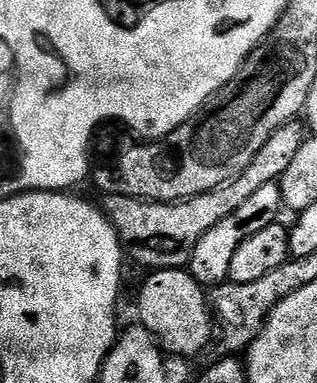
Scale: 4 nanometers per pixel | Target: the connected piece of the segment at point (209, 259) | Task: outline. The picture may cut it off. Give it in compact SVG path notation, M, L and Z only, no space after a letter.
M279 183L270 186L262 186L253 196L242 205L239 210L234 210L230 218L222 218L218 226L206 230L202 238L198 238L198 246L194 246L194 254L190 258L187 271L199 284L205 286L215 286L223 284L228 280L230 274L230 262L234 259L234 254L246 242L248 238L254 238L254 234L266 230L266 226L277 223L281 219L280 212L285 211L284 199Z

